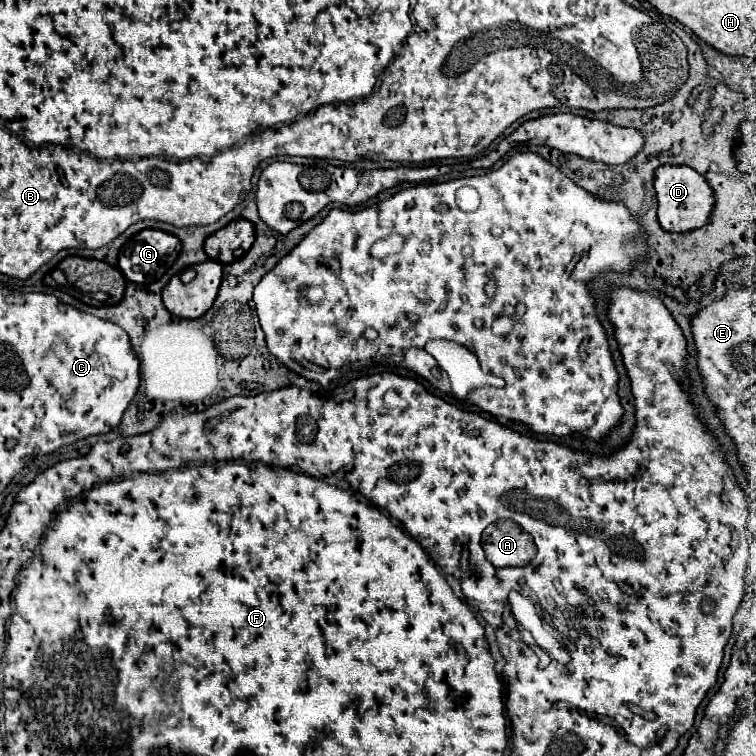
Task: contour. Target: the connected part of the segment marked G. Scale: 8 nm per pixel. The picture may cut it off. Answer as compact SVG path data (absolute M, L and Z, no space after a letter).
M142 230L134 234L120 250L118 270L128 282L156 282L178 258L182 244L176 236L162 230Z

